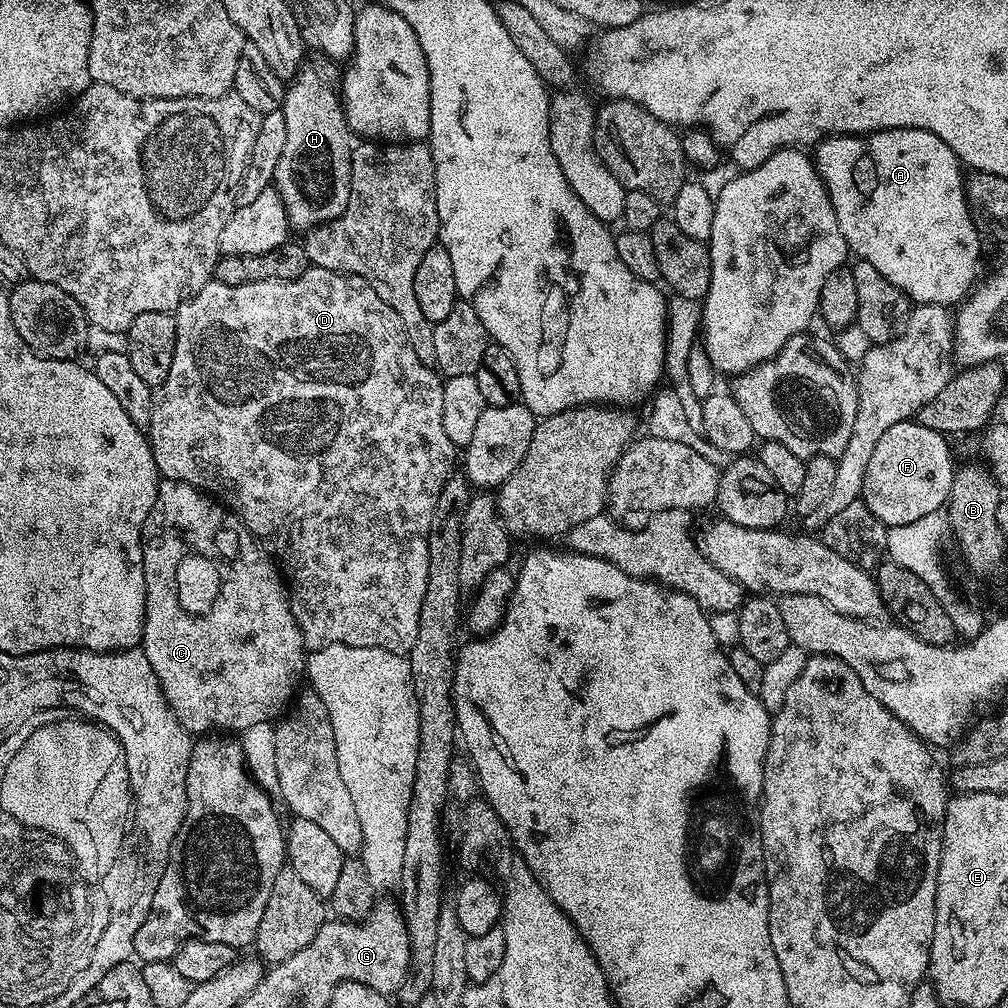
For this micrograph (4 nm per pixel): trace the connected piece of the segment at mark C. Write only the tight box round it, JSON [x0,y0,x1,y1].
[140,479,306,734]

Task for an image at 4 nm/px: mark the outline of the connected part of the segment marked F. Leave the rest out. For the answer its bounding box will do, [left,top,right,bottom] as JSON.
[862,419,958,528]

